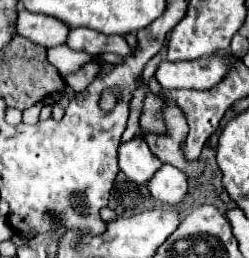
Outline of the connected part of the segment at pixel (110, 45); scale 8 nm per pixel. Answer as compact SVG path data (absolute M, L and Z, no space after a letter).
M89 28L69 30L69 36L67 36L65 44L71 50L83 50L91 56L99 56L99 54L105 54L105 52L113 52L113 54L119 54L123 58L131 56L131 48L127 46L125 38L103 36L103 34L97 34L95 30L89 30Z

